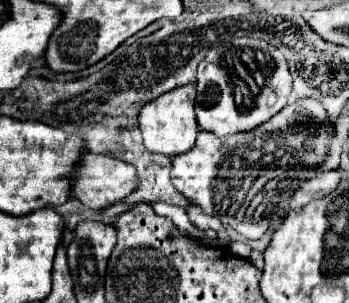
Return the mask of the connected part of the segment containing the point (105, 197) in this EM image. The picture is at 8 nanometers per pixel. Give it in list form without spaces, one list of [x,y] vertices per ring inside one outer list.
[[[83,153],[79,163],[79,175],[75,175],[75,183],[73,183],[73,197],[79,199],[85,207],[101,211],[111,207],[113,203],[123,201],[137,187],[139,187],[139,179],[137,179],[137,169],[133,165],[113,159],[111,155]]]

